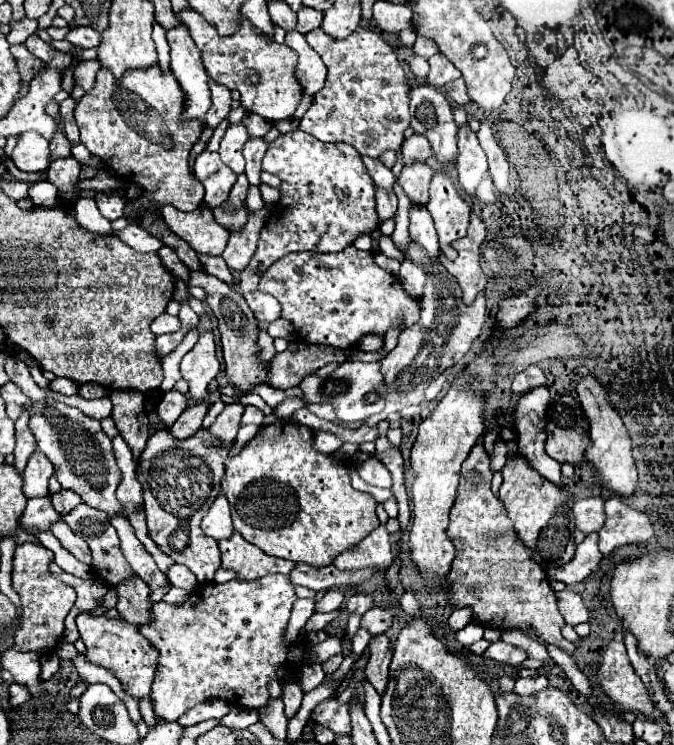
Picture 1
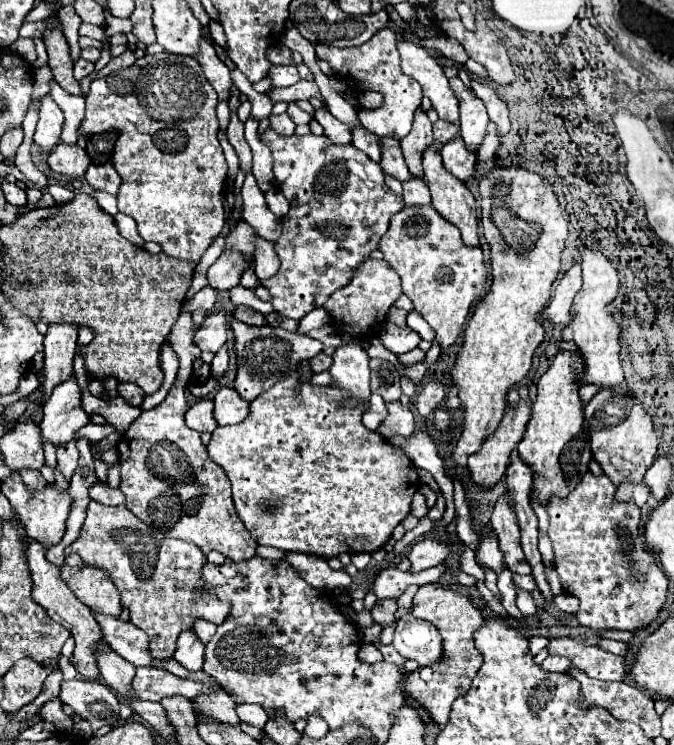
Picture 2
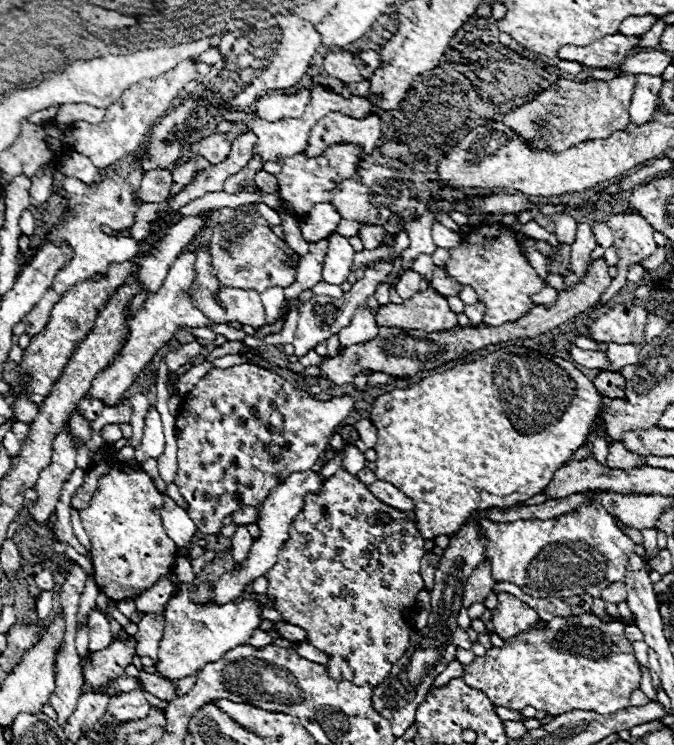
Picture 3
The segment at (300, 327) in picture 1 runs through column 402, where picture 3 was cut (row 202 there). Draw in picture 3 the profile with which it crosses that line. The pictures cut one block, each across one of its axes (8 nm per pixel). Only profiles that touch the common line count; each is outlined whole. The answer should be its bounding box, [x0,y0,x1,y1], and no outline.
[276,144,358,216]

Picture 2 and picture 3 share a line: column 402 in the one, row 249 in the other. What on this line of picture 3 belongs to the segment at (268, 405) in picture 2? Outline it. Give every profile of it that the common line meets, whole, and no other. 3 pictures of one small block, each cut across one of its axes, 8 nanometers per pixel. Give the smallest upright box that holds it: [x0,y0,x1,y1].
[446,224,544,326]

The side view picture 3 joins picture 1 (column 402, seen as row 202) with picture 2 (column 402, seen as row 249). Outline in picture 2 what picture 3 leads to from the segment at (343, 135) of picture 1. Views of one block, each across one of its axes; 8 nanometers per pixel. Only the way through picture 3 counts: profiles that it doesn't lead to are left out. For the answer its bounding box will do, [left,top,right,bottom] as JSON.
[316,28,422,140]

